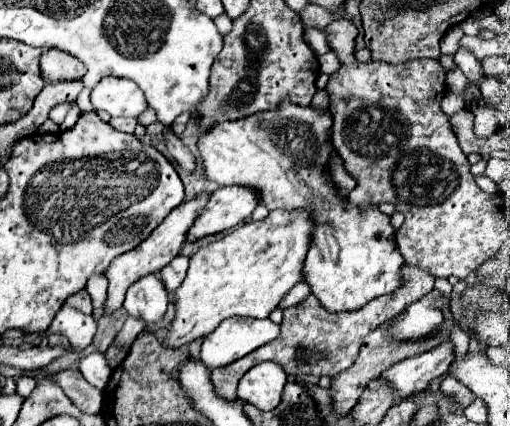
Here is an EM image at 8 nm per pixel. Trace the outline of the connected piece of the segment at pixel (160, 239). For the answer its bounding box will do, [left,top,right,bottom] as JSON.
[104,194,208,314]

